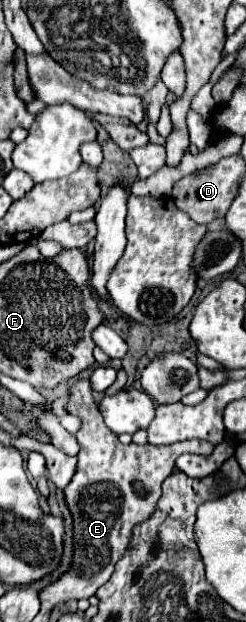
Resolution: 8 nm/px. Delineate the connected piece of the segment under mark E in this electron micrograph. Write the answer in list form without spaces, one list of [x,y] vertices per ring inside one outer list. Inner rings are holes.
[[[79,379],[71,385],[65,411],[81,419],[81,429],[77,431],[77,471],[71,483],[63,489],[65,503],[73,517],[75,545],[69,571],[43,589],[75,589],[75,599],[79,599],[79,593],[83,593],[83,597],[91,597],[103,583],[109,581],[115,563],[123,557],[123,551],[127,551],[131,543],[131,529],[147,521],[155,511],[161,495],[161,483],[173,473],[177,457],[183,453],[210,455],[214,446],[201,439],[179,441],[163,447],[155,447],[151,443],[123,445],[119,437],[103,423],[87,379]],[[133,481],[141,481],[149,495],[135,495],[131,485]]]

